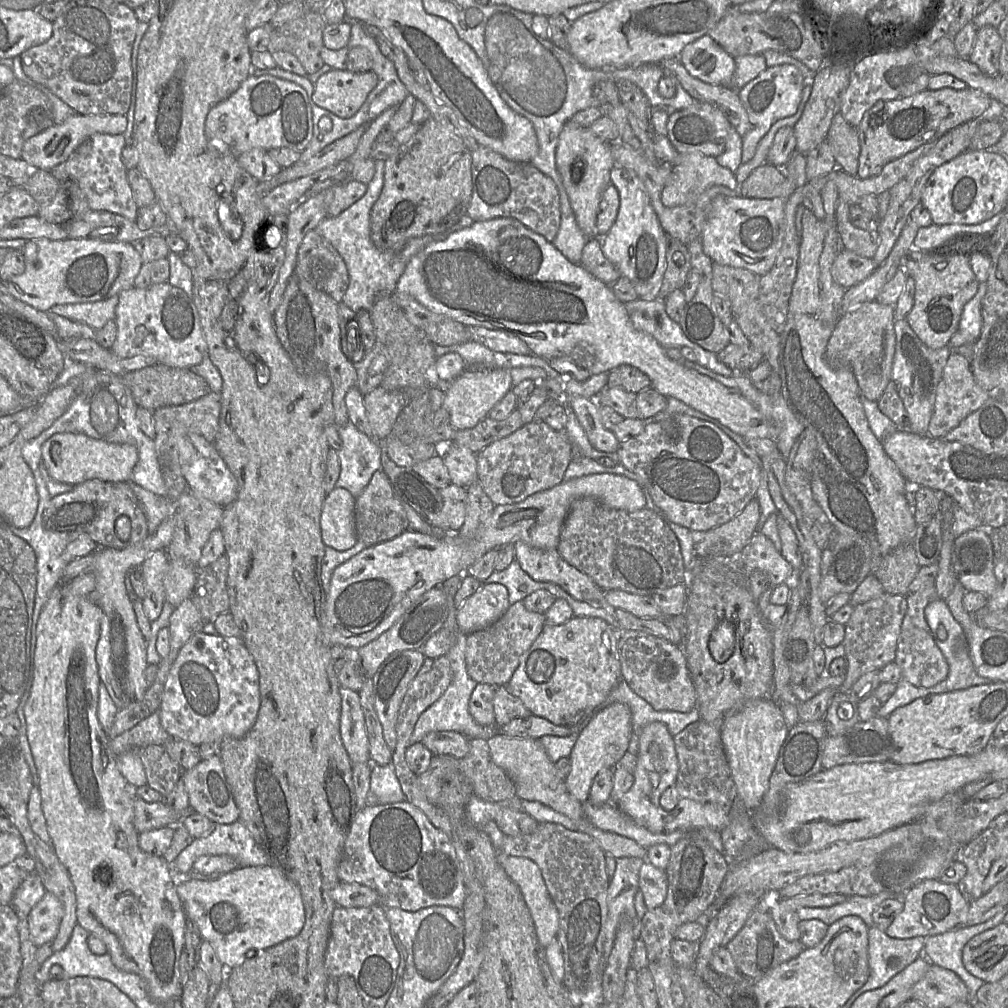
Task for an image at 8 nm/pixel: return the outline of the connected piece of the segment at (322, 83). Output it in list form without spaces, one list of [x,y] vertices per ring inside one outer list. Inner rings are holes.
[[[332,69],[315,83],[312,101],[340,118],[351,118],[376,84],[377,75],[373,71],[354,73]]]

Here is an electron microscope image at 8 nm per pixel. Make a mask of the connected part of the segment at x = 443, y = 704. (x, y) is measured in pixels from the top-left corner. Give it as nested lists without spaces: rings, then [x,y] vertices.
[[[458,632],[455,644],[445,655],[452,669],[452,682],[438,700],[420,715],[410,737],[409,746],[415,743],[421,743],[425,735],[437,731],[458,732],[464,735],[468,740],[484,739],[486,741],[499,734],[500,727],[496,724],[493,726],[482,726],[474,720],[469,712],[469,701],[478,683],[469,676],[467,671],[465,658],[466,636],[467,635]]]

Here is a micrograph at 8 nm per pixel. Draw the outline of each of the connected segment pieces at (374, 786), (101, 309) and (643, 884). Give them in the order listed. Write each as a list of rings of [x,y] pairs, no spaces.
[[[392,763],[383,766],[372,764],[368,805],[392,804],[405,800]]]
[[[118,296],[75,304],[54,305],[50,312],[88,326],[92,331],[101,329],[108,321],[114,320]]]
[[[645,861],[639,871],[639,890],[644,895],[648,910],[660,906],[665,901],[668,891],[666,871]]]

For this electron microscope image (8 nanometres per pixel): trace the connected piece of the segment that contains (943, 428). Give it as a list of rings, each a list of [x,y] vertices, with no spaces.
[[[952,351],[938,384],[928,436],[935,439],[944,439],[948,433],[960,425],[970,414],[978,410],[989,398],[990,393],[984,390],[975,380],[970,368],[970,361],[961,354]]]

